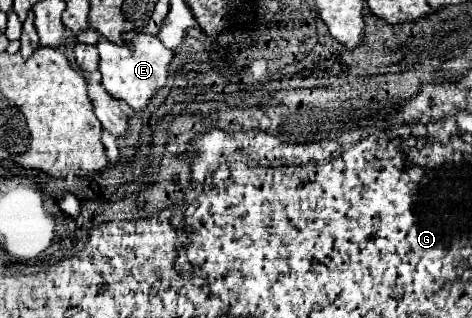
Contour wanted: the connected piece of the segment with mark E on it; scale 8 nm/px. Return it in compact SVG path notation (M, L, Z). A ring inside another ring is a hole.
M126 33L126 45L114 45L106 39L100 39L100 73L104 89L120 101L126 101L134 111L146 109L148 101L166 85L170 63L174 51L166 49L158 37L140 35L140 33Z

